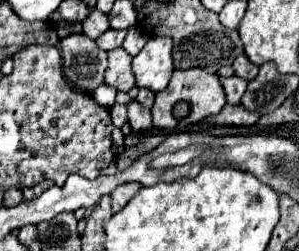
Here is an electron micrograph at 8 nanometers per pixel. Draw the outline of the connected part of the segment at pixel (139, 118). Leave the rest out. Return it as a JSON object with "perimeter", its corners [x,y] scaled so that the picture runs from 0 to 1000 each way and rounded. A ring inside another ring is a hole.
{"perimeter":[[[438,402],[425,418],[425,442],[431,442],[431,498],[445,522],[498,522],[512,506],[505,442],[472,426],[458,402]]]}

